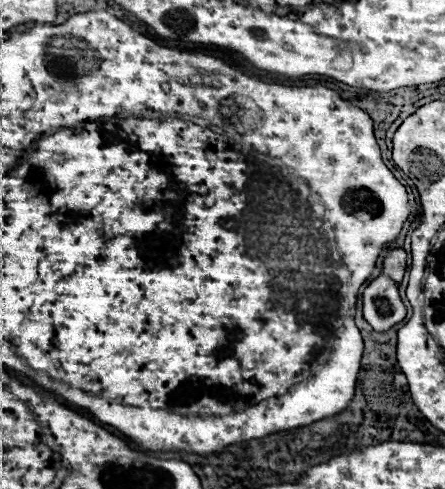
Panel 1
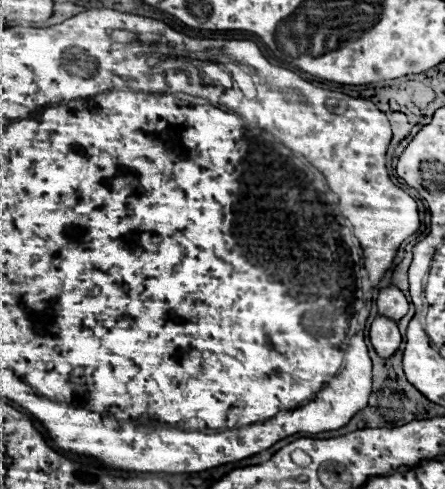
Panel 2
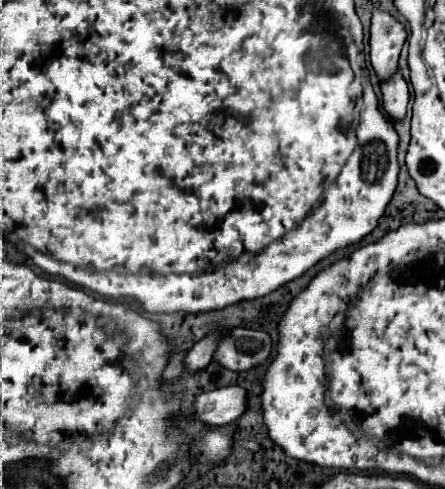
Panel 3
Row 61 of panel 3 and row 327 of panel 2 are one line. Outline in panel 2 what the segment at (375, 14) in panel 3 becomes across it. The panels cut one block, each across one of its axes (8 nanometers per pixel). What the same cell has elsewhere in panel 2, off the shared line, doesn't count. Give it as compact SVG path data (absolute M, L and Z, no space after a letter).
M376 316L376 320L370 326L370 342L382 358L394 356L402 342L402 336L398 332L398 322L386 316Z

